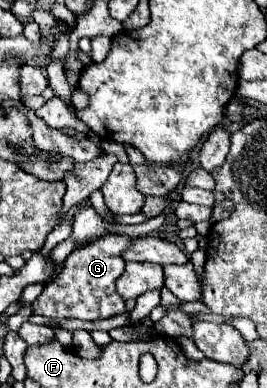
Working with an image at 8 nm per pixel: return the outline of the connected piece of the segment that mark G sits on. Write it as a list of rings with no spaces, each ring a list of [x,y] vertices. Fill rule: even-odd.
[[[109,235],[105,239],[97,239],[91,245],[83,245],[75,249],[63,267],[63,273],[55,277],[55,281],[47,283],[43,293],[31,303],[35,315],[43,315],[55,321],[61,319],[81,319],[81,321],[99,321],[111,319],[115,315],[125,313],[125,301],[115,289],[115,281],[123,273],[125,261],[121,253],[129,247],[131,237]]]

